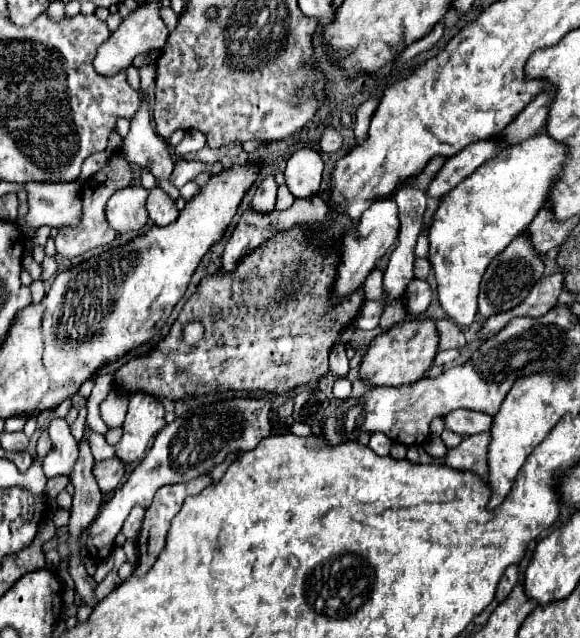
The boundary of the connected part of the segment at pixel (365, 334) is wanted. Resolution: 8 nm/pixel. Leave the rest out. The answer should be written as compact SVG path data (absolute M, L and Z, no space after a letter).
M379 326L373 330L368 331L358 329L358 333L354 336L354 339L351 342L352 348L355 348L355 350L361 348L362 346L366 346L367 348L370 342L376 338L376 336L379 336L382 332L383 330Z

